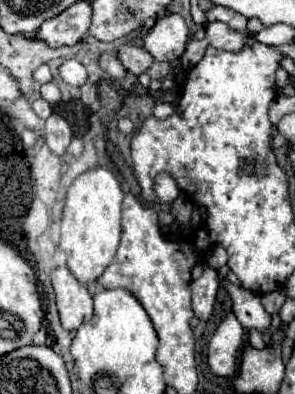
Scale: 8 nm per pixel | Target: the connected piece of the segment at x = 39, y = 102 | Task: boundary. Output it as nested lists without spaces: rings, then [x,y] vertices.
[[[37,98],[37,100],[33,100],[33,102],[31,102],[31,106],[33,106],[35,114],[37,114],[39,118],[43,118],[43,120],[47,120],[47,118],[53,114],[53,110],[51,110],[51,104],[49,104],[47,100],[43,100],[43,98]]]

